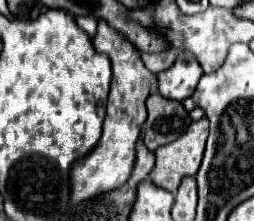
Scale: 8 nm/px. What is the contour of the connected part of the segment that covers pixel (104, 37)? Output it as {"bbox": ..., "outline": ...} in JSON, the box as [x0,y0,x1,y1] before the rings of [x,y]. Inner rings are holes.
{"bbox":[69,21,157,205],"outline":[[[105,21],[97,29],[93,45],[99,53],[105,53],[111,59],[111,93],[109,93],[109,103],[107,103],[103,135],[99,143],[95,145],[91,153],[87,153],[87,157],[75,161],[75,165],[71,167],[71,175],[69,175],[71,177],[71,193],[69,193],[71,205],[93,199],[101,193],[115,191],[129,179],[133,163],[135,163],[135,143],[139,139],[141,125],[147,119],[145,99],[149,97],[151,87],[157,79],[139,59],[137,47],[129,43],[125,37],[121,37],[119,33],[115,33]]]}

